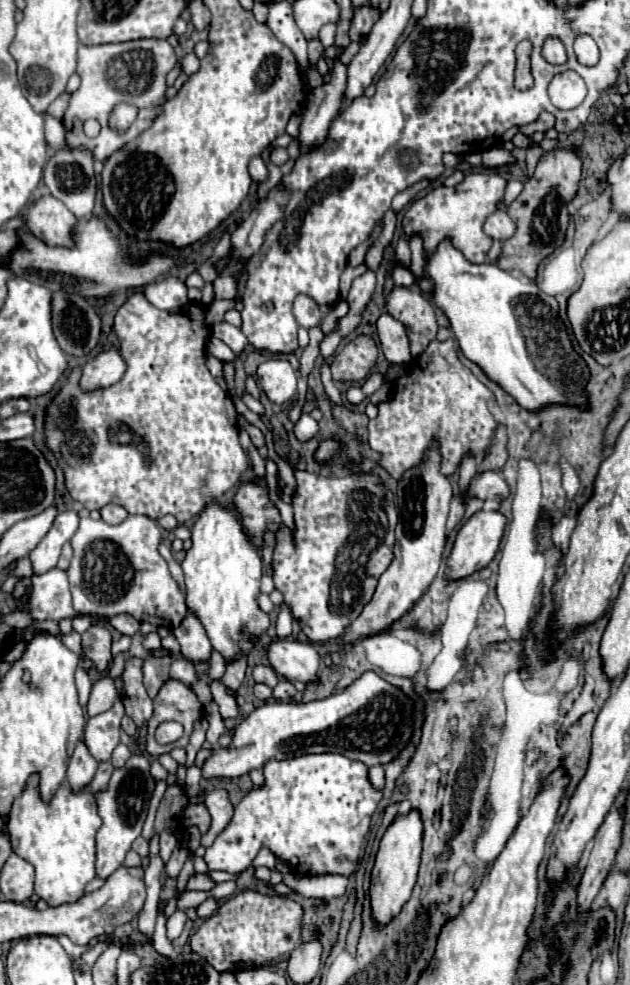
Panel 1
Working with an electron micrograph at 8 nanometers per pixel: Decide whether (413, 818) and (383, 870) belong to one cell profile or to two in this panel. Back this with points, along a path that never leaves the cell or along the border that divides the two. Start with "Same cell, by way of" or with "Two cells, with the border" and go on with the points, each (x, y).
Same cell, by way of (394, 853)

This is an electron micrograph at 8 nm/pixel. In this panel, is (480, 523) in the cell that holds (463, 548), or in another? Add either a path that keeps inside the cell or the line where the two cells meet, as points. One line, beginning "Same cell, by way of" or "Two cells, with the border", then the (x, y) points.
Same cell, by way of (464, 533)

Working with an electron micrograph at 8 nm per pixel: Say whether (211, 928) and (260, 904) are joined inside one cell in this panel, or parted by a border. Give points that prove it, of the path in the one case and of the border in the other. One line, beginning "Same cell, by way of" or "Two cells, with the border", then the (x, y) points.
Same cell, by way of (221, 918), (247, 910)

